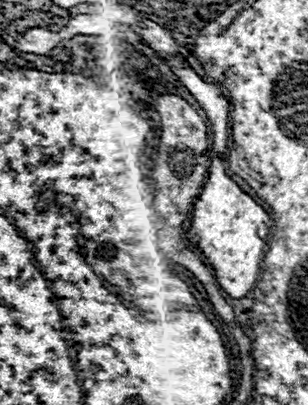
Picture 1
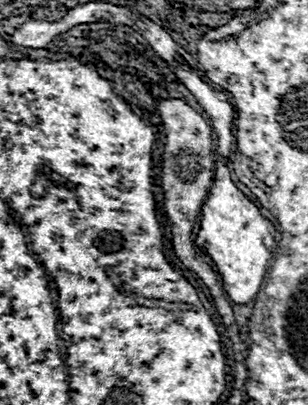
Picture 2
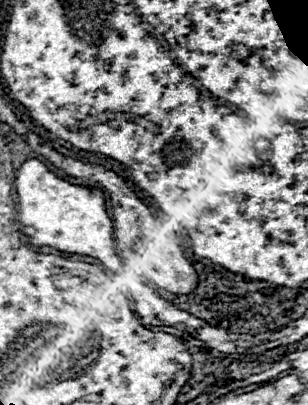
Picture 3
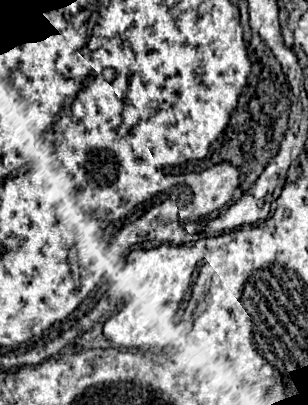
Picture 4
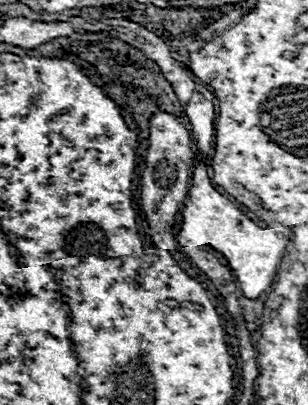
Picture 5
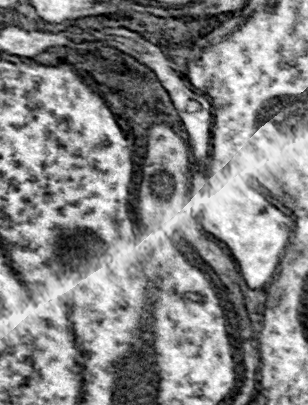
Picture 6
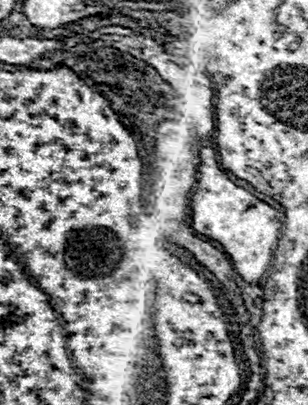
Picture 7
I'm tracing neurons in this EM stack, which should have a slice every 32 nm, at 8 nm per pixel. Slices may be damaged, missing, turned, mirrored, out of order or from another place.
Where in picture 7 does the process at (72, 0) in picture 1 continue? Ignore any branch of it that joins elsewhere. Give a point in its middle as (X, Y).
(51, 4)

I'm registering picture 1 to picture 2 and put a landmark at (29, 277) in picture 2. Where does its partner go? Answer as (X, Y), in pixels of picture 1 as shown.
(31, 288)

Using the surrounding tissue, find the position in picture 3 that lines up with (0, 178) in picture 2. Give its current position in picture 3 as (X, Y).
(302, 141)

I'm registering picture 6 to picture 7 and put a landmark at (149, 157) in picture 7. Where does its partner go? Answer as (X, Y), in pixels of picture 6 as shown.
(140, 162)

